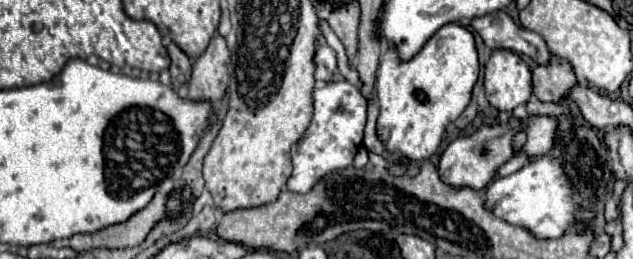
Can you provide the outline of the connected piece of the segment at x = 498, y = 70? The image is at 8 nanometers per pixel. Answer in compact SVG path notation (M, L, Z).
M492 50L484 70L484 92L488 102L512 112L516 106L526 104L532 96L530 66L510 50Z

